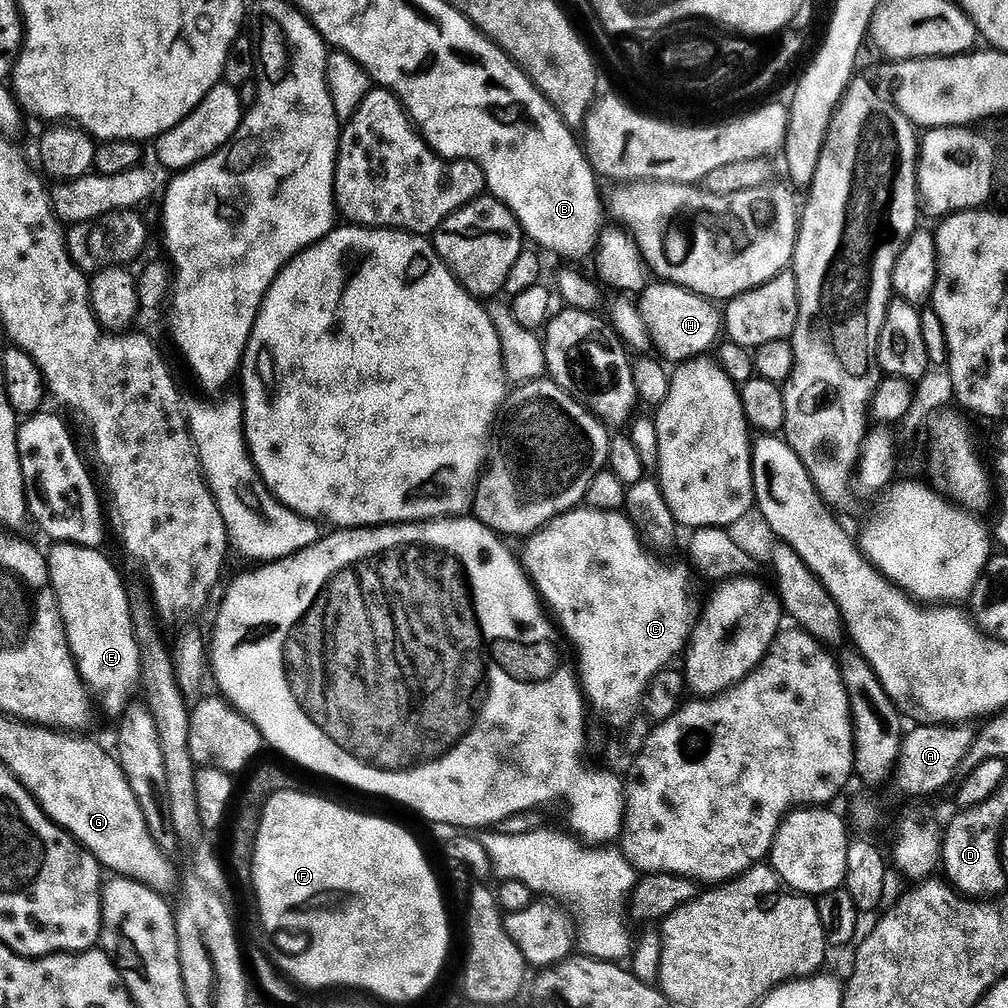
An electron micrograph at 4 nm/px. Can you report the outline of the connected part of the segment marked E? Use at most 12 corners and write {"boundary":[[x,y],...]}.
{"boundary":[[51,545],[68,645],[113,718],[137,693],[129,589],[99,548]]}

